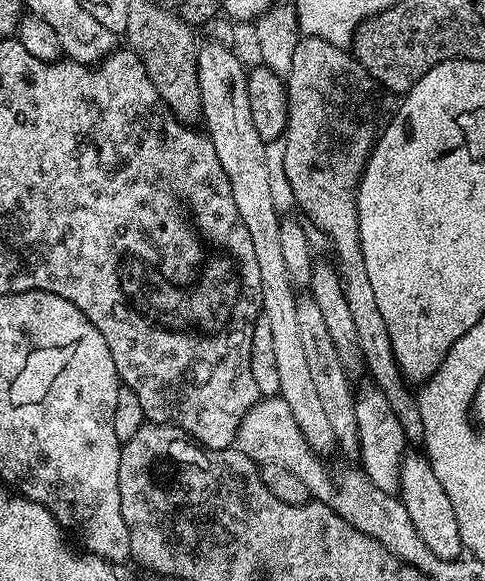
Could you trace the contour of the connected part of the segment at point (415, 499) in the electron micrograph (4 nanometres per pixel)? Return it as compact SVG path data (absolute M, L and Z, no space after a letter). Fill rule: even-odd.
M405 453L404 461L400 464L400 488L398 497L404 503L406 512L410 512L410 520L414 522L414 528L418 528L418 536L442 560L457 560L465 553L462 544L462 536L458 532L458 520L454 516L454 504L450 504L450 496L446 496L446 491L442 489L442 484L438 484L438 476L434 476L434 468L428 463L427 457L423 453Z

